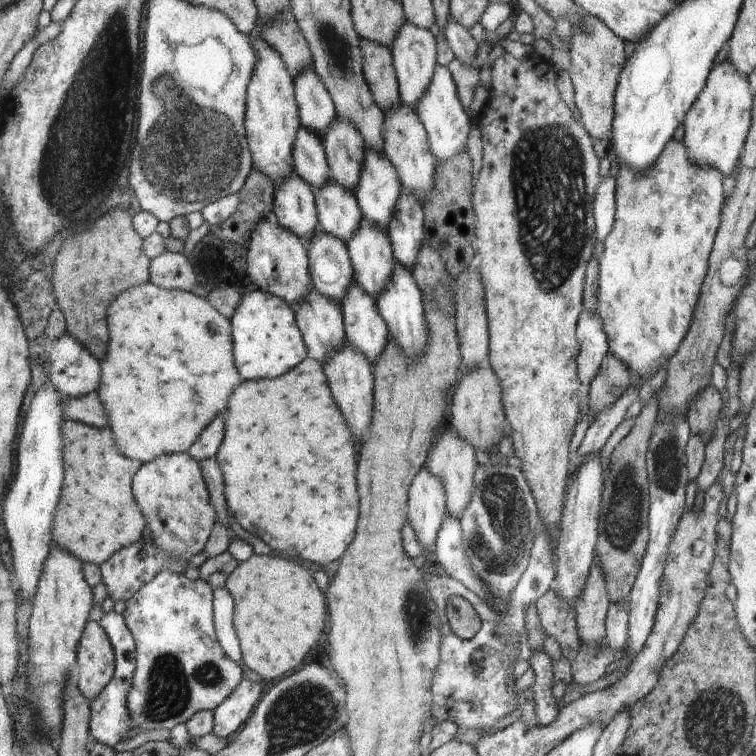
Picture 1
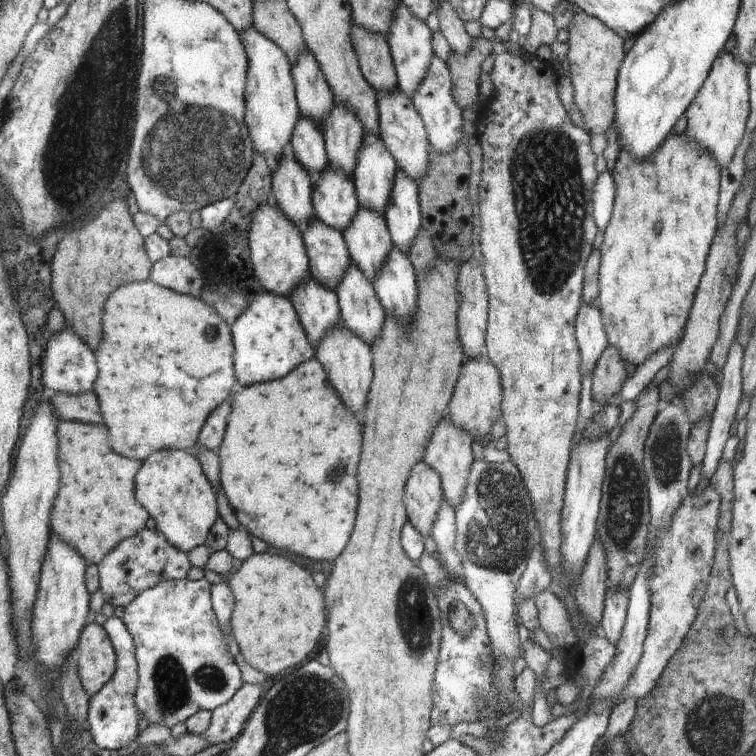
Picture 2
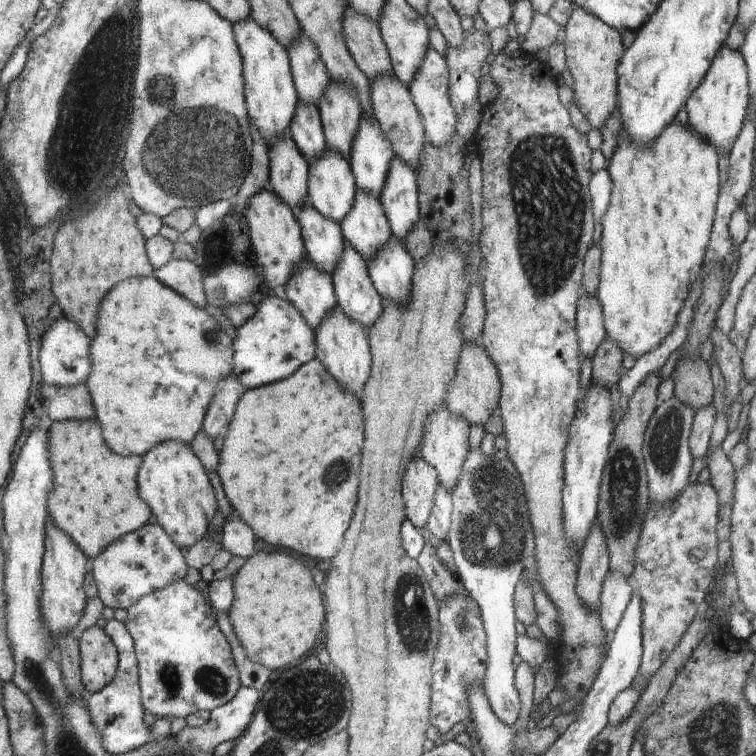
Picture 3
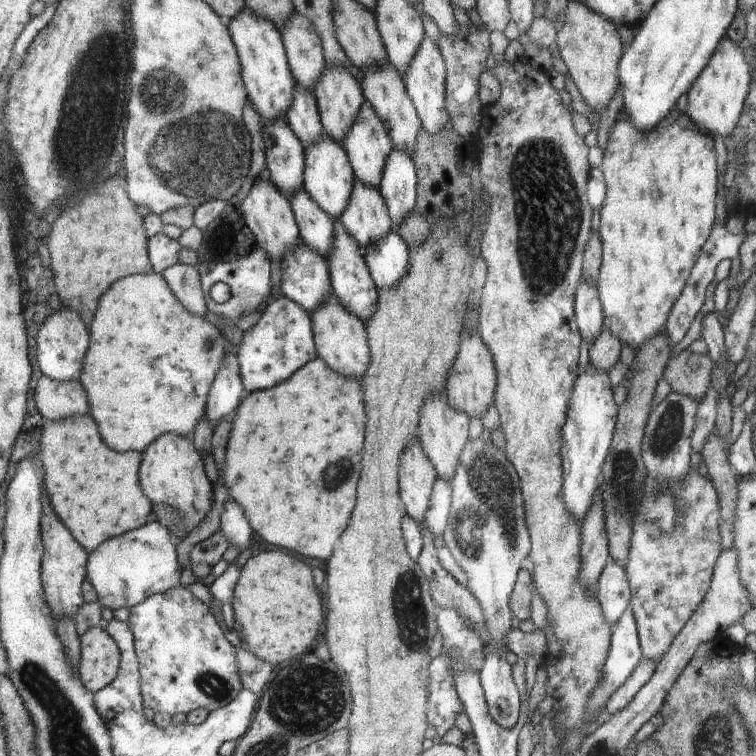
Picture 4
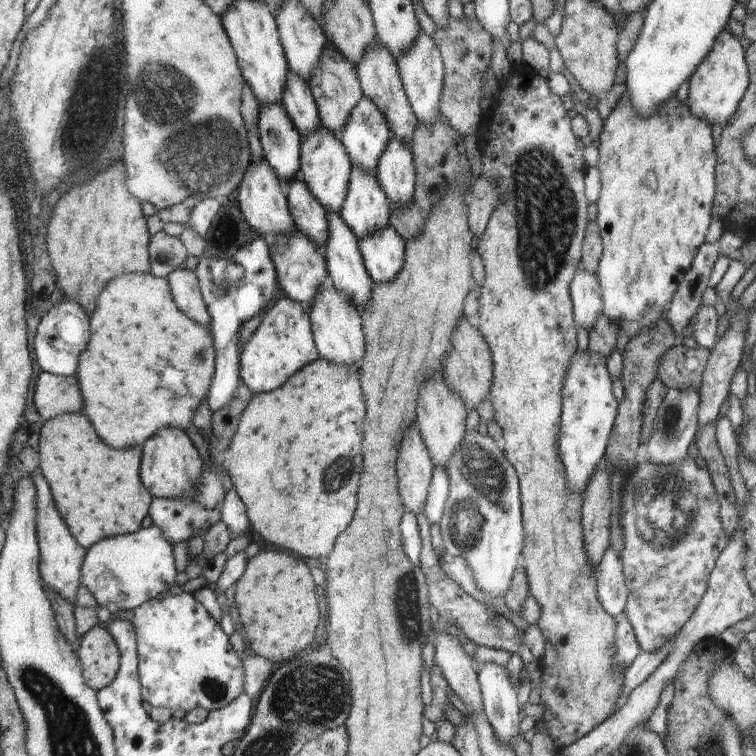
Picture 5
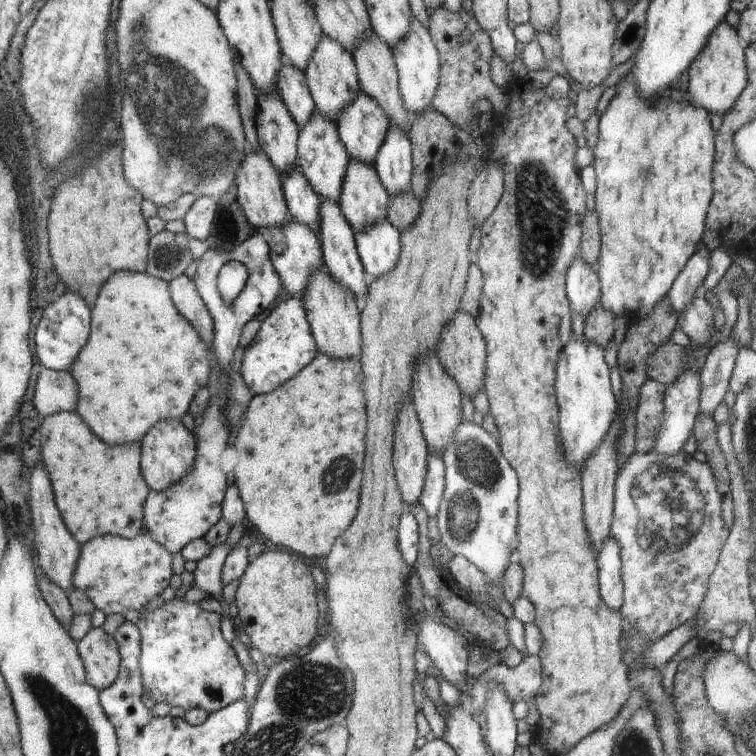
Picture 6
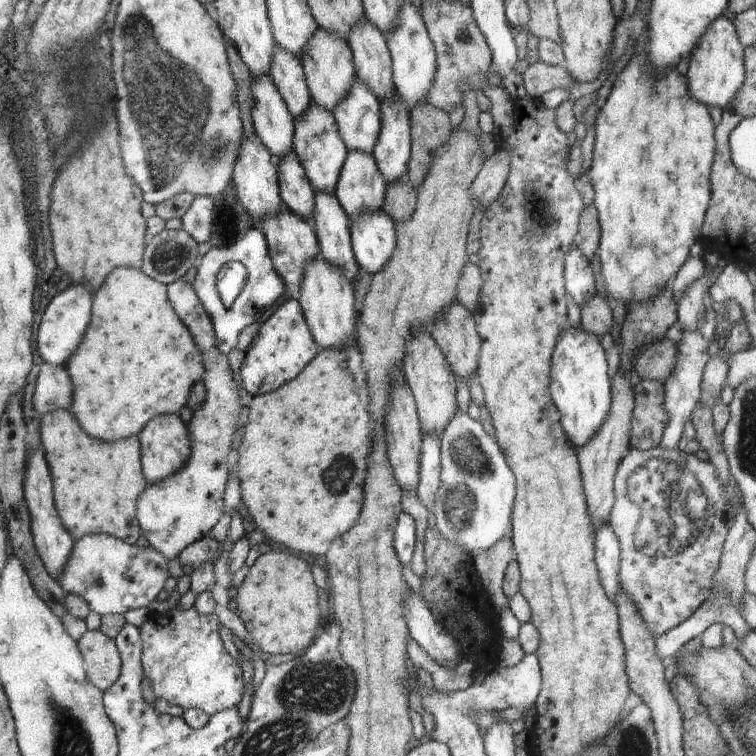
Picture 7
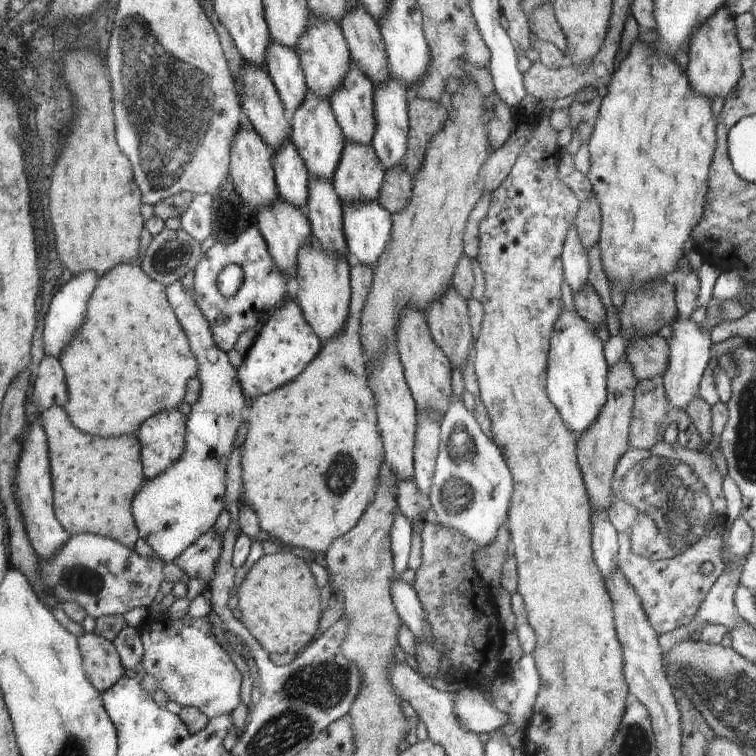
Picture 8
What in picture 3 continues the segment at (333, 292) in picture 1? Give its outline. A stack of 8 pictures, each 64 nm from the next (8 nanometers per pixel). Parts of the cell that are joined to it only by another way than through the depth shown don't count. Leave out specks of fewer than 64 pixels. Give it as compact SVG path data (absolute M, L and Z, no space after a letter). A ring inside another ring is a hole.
M307 202L296 212L303 243L306 245L307 258L310 258L318 270L333 272L340 263L344 252L343 231L340 225Z

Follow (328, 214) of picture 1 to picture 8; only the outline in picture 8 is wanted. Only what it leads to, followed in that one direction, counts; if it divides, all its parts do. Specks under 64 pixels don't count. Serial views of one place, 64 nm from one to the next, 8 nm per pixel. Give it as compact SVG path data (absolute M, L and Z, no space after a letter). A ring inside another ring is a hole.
M308 90L304 102L296 108L290 123L292 144L296 146L300 156L303 157L310 178L332 181L332 176L335 176L336 168L340 163L340 156L343 156L346 138L343 136L343 129L339 127L335 113L332 112L329 100L320 98L312 90Z

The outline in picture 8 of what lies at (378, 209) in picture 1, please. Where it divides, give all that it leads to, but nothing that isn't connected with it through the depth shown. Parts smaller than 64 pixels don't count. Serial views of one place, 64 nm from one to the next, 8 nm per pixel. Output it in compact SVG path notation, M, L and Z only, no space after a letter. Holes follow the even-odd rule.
M351 60L342 86L330 96L329 103L346 142L371 144L374 136L374 85L356 62Z

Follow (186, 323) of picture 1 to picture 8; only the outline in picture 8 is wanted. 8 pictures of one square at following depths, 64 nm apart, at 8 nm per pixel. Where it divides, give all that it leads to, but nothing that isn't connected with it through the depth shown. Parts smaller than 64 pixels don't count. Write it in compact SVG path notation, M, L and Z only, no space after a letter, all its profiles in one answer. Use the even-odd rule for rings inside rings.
M120 264L98 279L88 300L86 320L59 361L67 375L68 401L64 408L72 424L82 432L102 438L134 435L150 416L177 408L185 400L186 384L198 374L196 356L166 298L165 286L135 264Z

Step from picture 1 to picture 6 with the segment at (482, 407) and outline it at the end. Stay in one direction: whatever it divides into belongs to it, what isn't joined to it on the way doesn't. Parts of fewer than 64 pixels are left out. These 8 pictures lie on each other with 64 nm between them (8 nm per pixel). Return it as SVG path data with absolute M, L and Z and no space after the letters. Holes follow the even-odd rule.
M464 310L456 312L452 320L446 324L446 328L440 334L440 342L436 344L438 360L442 362L448 374L459 385L461 394L474 397L476 392L484 386L484 378L487 372L487 350L482 333L476 326L475 319L468 316Z

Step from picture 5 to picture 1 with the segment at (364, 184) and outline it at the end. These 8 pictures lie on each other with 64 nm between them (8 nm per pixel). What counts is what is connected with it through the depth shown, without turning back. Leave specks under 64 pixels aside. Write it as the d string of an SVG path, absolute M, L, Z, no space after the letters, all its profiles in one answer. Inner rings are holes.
M363 218L346 245L358 286L377 300L395 268L394 249L387 232Z

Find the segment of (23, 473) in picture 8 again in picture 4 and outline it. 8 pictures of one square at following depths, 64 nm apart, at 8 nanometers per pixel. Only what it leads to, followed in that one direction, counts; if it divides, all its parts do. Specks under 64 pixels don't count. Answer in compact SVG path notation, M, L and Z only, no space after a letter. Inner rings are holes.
M46 488L43 490L43 520L40 532L44 547L42 579L48 606L52 608L52 613L57 619L64 616L74 619L84 604L83 583L87 578L87 561L90 554L56 516Z

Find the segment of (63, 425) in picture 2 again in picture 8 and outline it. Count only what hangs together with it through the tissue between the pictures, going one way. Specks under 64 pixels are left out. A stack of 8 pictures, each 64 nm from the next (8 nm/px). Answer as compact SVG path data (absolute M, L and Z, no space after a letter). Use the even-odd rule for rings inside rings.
M60 406L41 411L41 416L50 449L55 513L60 524L71 536L81 533L109 536L132 549L139 529L136 528L130 506L146 478L139 437L128 434L106 440L89 435L76 428L66 409Z

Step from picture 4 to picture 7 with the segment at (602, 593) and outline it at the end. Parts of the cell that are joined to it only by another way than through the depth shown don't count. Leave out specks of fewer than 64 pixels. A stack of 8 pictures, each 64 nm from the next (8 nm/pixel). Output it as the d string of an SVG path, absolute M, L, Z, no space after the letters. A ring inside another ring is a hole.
M609 522L600 526L595 535L595 561L598 565L600 584L608 598L615 603L620 590L619 564L621 550L618 538Z

